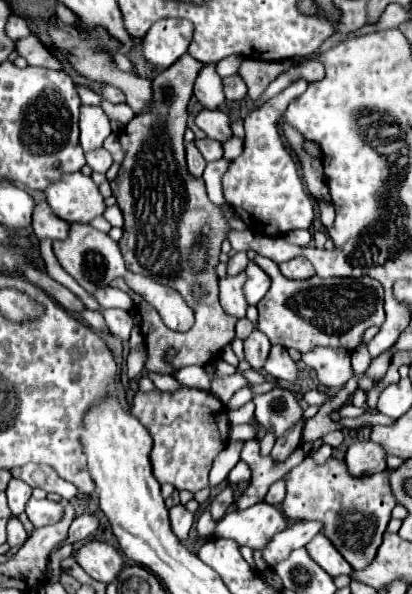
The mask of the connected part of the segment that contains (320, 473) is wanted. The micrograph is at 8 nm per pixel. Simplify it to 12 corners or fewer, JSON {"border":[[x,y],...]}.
{"border":[[312,456],[292,468],[288,520],[322,522],[354,570],[396,506],[386,472],[352,478]]}

